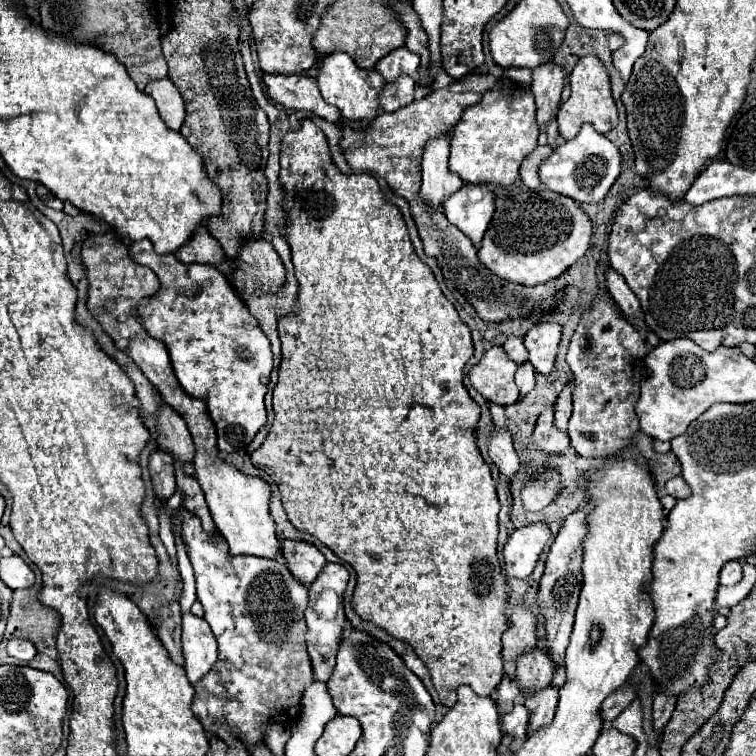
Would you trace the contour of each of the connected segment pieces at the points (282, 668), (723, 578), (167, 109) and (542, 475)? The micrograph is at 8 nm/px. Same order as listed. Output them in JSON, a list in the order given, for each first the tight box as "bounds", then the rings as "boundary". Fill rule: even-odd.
[{"bounds":[171,506,313,746],"boundary":[[[179,506],[177,510],[173,510],[171,514],[171,528],[175,530],[175,518],[181,518],[181,528],[179,528],[179,538],[183,540],[185,548],[187,548],[187,554],[189,554],[189,560],[193,564],[193,570],[195,570],[195,582],[197,582],[197,600],[203,604],[203,610],[205,610],[205,620],[207,624],[211,626],[215,638],[217,638],[217,644],[219,644],[219,658],[215,662],[215,666],[211,668],[211,672],[201,678],[197,684],[195,684],[195,698],[193,698],[193,712],[199,716],[203,728],[207,730],[207,734],[217,734],[219,738],[223,738],[225,742],[231,738],[231,736],[237,736],[245,746],[253,746],[257,742],[263,740],[263,732],[268,724],[286,723],[291,719],[289,714],[293,714],[293,720],[295,716],[299,714],[299,702],[301,702],[301,694],[305,692],[305,686],[309,686],[313,682],[313,664],[311,664],[311,658],[307,654],[307,644],[305,644],[305,632],[307,632],[307,626],[305,626],[305,618],[303,618],[303,612],[305,612],[305,606],[307,606],[307,588],[301,586],[295,578],[291,578],[289,570],[285,564],[277,562],[277,560],[267,560],[267,558],[253,558],[253,556],[229,556],[227,554],[227,546],[225,546],[225,540],[221,534],[207,534],[203,528],[201,528],[201,522],[195,514],[191,514],[189,510],[185,510],[183,506]],[[215,722],[225,722],[229,732],[213,732],[209,730]]]},{"bounds":[719,560,741,586],"boundary":[[[737,560],[727,562],[719,572],[719,584],[721,586],[733,586],[741,580],[741,564]]]},{"bounds":[145,78,185,130],"boundary":[[[163,78],[163,80],[149,82],[145,92],[157,102],[157,110],[159,110],[163,122],[171,130],[179,130],[183,124],[183,118],[185,118],[185,102],[183,102],[177,86],[169,78]]]},{"bounds":[521,470,561,510],"boundary":[[[541,470],[535,476],[531,476],[529,480],[525,480],[523,488],[521,488],[521,500],[525,510],[543,510],[545,506],[549,506],[555,498],[555,494],[561,492],[561,478],[559,472],[555,470]]]}]

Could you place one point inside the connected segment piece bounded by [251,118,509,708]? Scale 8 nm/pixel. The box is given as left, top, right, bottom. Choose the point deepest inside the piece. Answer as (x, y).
(372, 447)

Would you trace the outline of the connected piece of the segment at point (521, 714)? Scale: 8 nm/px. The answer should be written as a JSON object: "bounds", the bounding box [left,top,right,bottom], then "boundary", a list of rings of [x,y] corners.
{"bounds":[501,704,529,738],"boundary":[[[517,704],[515,710],[511,710],[509,714],[505,714],[505,718],[501,718],[501,726],[503,730],[515,734],[515,738],[525,738],[529,726],[529,710],[523,704]]]}

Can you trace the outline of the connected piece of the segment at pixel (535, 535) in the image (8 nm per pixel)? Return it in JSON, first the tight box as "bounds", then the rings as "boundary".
{"bounds":[503,524,551,578],"boundary":[[[529,524],[525,528],[515,530],[503,550],[505,556],[505,572],[509,578],[529,578],[539,554],[545,548],[545,542],[551,538],[547,524]]]}

